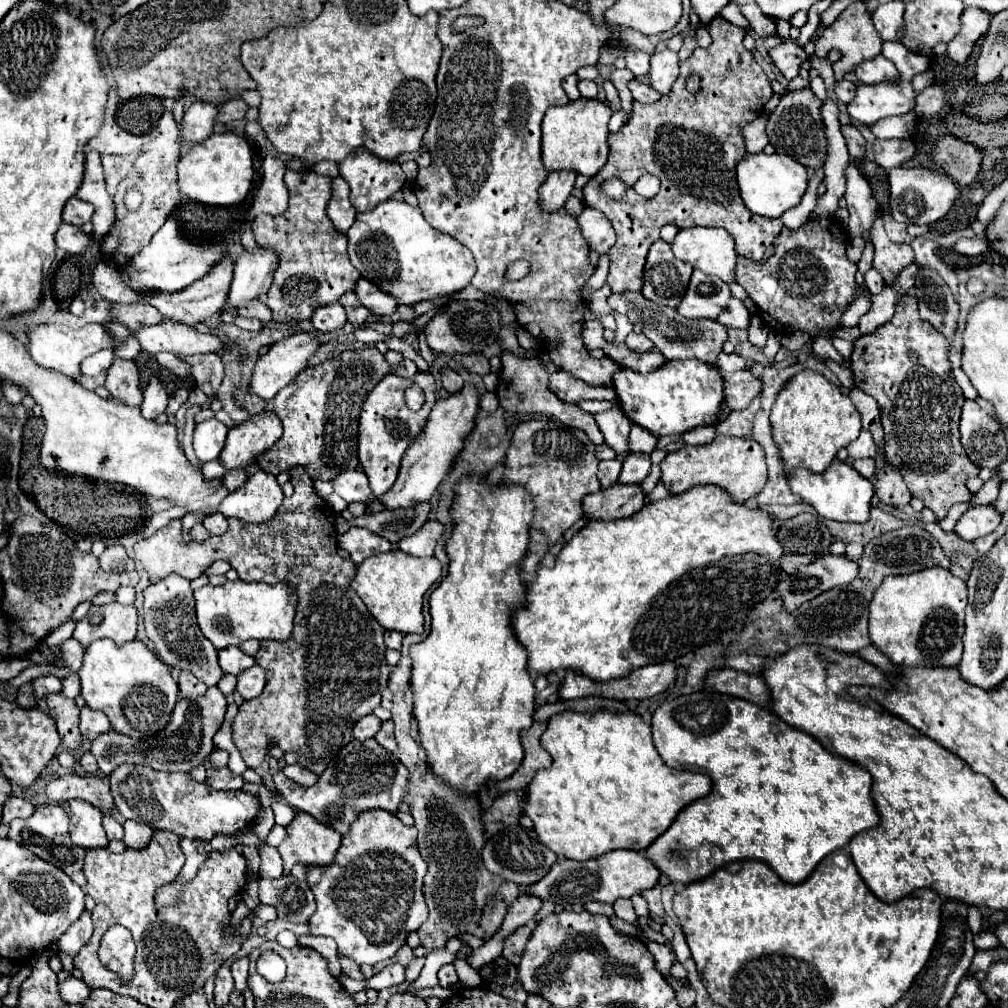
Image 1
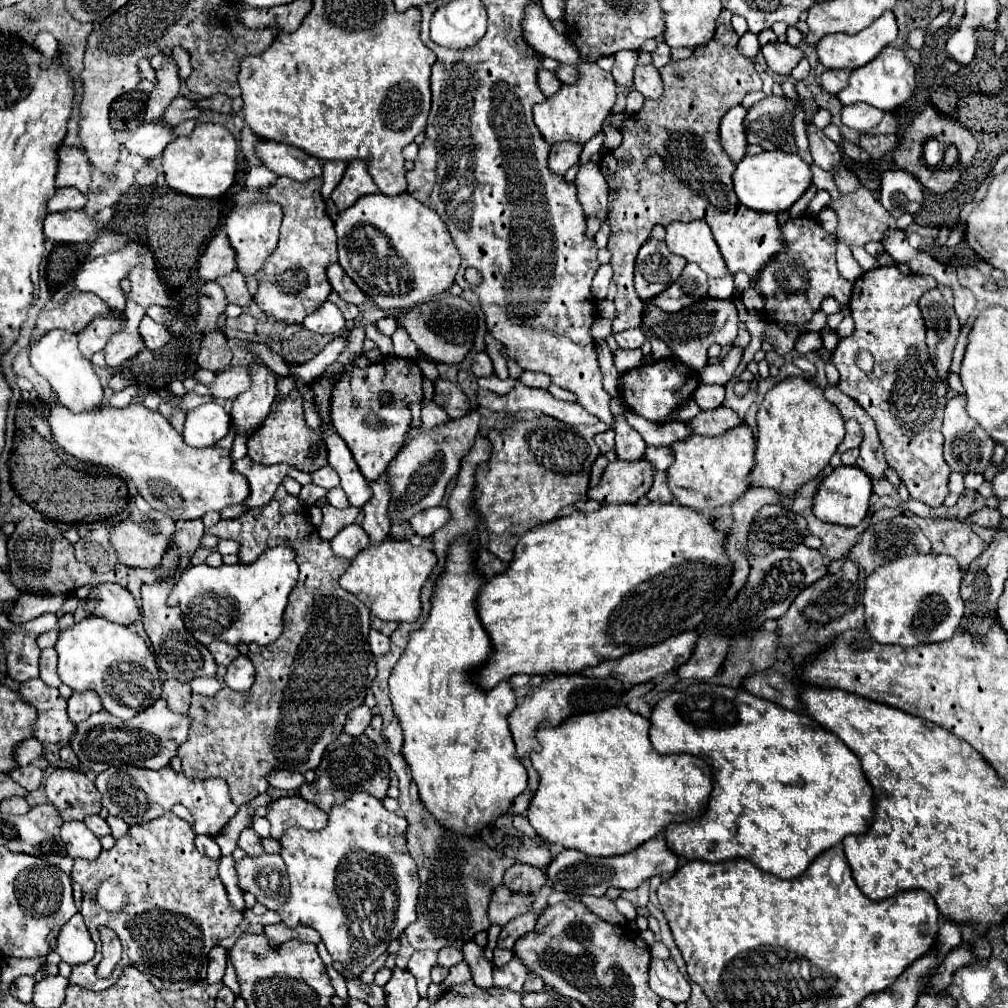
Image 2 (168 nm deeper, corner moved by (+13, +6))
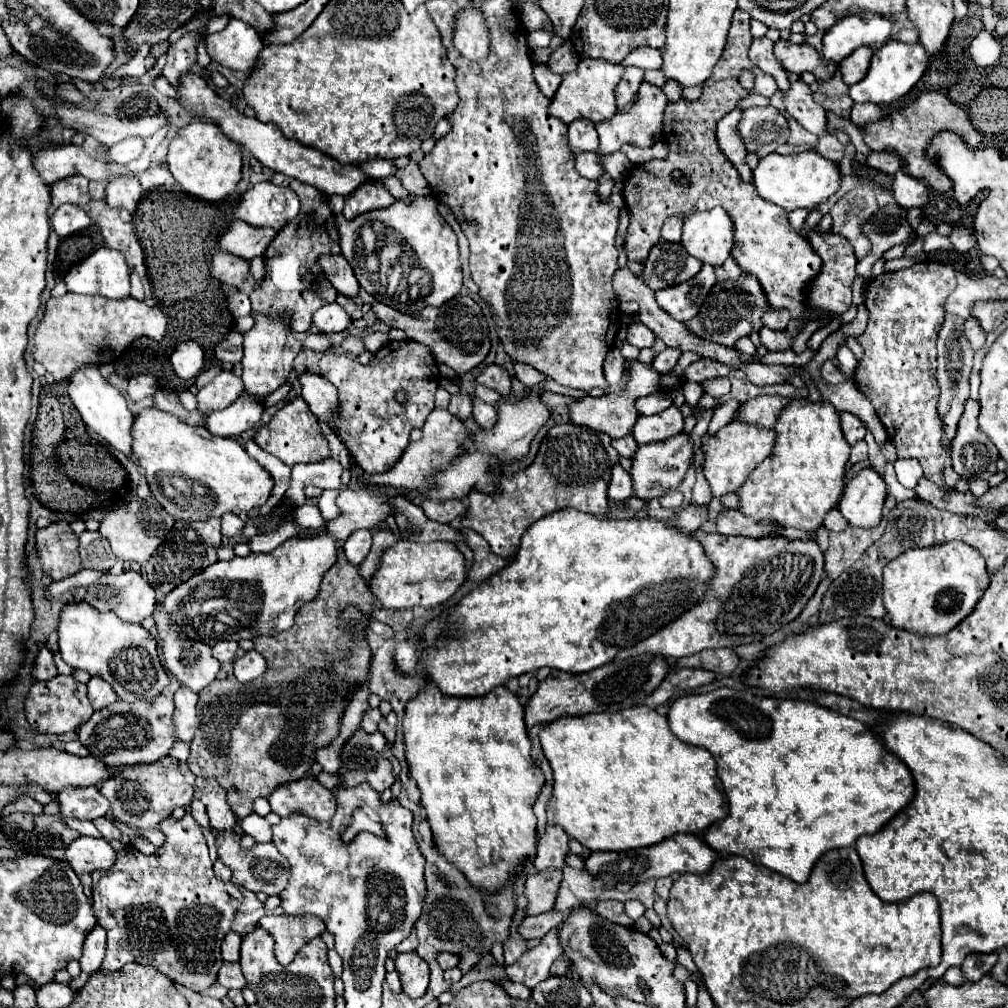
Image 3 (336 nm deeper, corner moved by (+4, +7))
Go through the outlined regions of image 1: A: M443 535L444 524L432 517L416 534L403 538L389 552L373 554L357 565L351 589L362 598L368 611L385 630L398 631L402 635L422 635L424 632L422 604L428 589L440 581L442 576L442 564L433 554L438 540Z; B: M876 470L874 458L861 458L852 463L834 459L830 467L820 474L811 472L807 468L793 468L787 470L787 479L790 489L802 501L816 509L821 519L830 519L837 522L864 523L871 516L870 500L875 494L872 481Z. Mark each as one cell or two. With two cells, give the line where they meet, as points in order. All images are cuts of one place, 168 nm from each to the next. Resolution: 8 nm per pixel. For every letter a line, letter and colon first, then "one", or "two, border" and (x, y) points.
A: two, border (394, 547), (411, 555), (432, 557)
B: two, border (851, 463), (864, 477), (868, 477), (871, 480)

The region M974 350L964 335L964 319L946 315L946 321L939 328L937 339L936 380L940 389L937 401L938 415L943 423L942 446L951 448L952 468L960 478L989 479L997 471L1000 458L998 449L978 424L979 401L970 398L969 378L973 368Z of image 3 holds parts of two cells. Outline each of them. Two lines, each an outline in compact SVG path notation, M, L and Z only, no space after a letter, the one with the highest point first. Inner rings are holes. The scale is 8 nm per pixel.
M946 315L946 321L939 328L937 339L936 380L940 389L937 401L938 415L943 423L942 446L951 448L958 430L960 416L965 409L965 403L970 398L971 388L969 378L973 368L974 350L964 335L964 319L954 315Z
M969 398L951 444L952 468L960 478L989 479L997 471L998 449L978 424L979 401Z

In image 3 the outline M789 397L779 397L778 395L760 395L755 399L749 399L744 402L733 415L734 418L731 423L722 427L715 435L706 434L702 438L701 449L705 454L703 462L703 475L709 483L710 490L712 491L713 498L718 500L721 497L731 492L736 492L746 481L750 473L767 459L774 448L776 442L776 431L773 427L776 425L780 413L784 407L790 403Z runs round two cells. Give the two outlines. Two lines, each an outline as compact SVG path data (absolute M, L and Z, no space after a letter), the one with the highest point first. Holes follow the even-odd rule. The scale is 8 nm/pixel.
M760 395L744 402L733 415L733 420L772 429L790 400L792 399L789 397L779 397L778 395Z
M732 420L715 435L706 434L701 443L701 449L705 454L703 475L710 485L713 498L719 500L726 494L736 492L745 483L750 473L771 455L775 442L776 431L773 428L737 420Z

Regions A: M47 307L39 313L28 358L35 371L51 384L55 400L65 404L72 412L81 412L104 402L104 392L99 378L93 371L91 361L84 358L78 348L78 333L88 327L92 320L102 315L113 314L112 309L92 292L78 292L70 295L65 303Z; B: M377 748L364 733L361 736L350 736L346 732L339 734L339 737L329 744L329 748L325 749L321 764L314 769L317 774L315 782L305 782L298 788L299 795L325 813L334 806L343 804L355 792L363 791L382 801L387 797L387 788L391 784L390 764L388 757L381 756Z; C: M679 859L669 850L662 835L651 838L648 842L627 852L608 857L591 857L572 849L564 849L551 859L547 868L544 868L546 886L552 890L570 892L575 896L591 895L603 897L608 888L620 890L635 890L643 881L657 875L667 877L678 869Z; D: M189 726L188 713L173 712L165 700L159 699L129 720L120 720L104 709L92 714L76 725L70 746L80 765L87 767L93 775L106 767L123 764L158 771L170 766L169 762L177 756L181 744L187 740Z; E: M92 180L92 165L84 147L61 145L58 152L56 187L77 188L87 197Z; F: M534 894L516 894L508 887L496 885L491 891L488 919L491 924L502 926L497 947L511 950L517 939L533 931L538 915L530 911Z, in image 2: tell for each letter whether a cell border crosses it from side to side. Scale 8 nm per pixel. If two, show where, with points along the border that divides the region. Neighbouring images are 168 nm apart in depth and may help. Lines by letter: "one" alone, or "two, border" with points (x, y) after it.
A: two, border (77, 333), (53, 328), (47, 330), (32, 342)
B: one
C: one
D: one
E: one
F: two, border (529, 911), (514, 916), (502, 926)

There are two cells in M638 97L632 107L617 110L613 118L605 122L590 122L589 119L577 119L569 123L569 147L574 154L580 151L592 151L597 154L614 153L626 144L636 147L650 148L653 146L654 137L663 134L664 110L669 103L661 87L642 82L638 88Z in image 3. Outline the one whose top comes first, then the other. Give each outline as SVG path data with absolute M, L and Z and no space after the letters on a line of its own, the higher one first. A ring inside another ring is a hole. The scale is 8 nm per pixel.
M642 82L638 88L638 97L632 107L617 110L613 118L606 119L605 122L595 124L595 129L599 136L599 149L597 154L614 153L626 144L636 145L636 147L650 148L653 146L654 137L663 134L664 110L669 103L661 87Z
M577 119L569 123L569 147L574 154L580 151L598 152L599 136L595 123L589 119Z

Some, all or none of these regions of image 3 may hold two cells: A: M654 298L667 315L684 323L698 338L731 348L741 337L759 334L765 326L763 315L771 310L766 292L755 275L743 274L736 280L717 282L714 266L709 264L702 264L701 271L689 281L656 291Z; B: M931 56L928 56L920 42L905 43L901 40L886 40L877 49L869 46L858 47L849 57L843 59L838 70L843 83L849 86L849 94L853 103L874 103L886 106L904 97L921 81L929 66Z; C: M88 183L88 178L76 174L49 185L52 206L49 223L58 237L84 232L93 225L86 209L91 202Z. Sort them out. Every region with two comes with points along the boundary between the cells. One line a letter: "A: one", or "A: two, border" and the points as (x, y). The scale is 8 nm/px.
A: two, border (717, 282), (701, 300), (697, 313), (684, 323)
B: two, border (873, 49), (865, 75), (849, 86)
C: two, border (85, 208), (79, 204), (65, 203), (52, 209)

